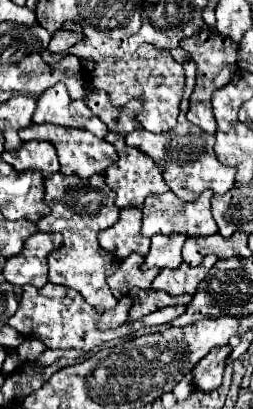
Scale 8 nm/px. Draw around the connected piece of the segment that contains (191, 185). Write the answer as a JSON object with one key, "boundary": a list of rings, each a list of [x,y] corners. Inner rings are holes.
{"boundary":[[[193,85],[185,87],[185,95],[181,101],[181,113],[179,113],[179,123],[173,129],[175,135],[183,137],[183,139],[143,139],[143,129],[135,129],[127,135],[127,143],[139,147],[143,153],[147,153],[157,165],[163,167],[163,179],[169,185],[169,189],[181,197],[183,201],[195,201],[203,191],[211,189],[217,195],[223,195],[227,191],[233,189],[235,185],[235,169],[233,167],[225,167],[223,163],[217,161],[215,153],[213,153],[213,143],[215,137],[207,135],[205,131],[201,131],[197,125],[193,125],[191,121],[185,119],[187,107],[189,107],[189,95],[193,91]]]}

